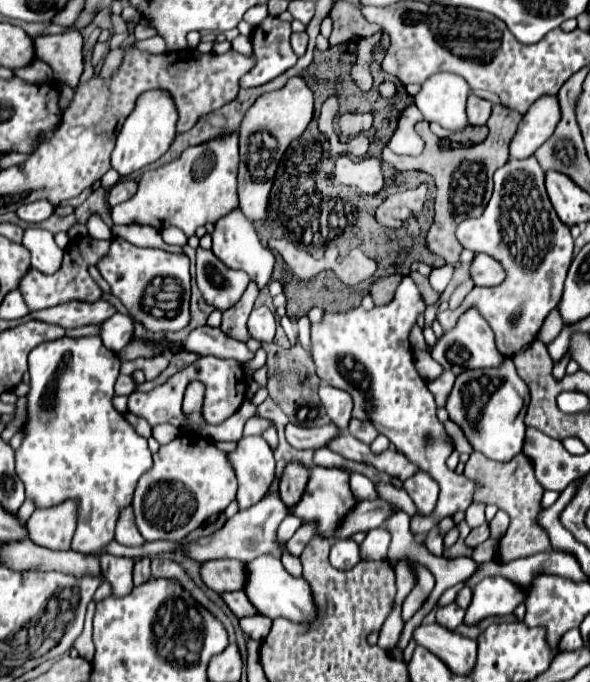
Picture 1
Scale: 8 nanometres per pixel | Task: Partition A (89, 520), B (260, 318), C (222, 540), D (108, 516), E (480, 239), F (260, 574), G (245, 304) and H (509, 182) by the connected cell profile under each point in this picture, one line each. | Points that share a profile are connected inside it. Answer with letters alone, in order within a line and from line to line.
A D
B
C
E H
F
G

